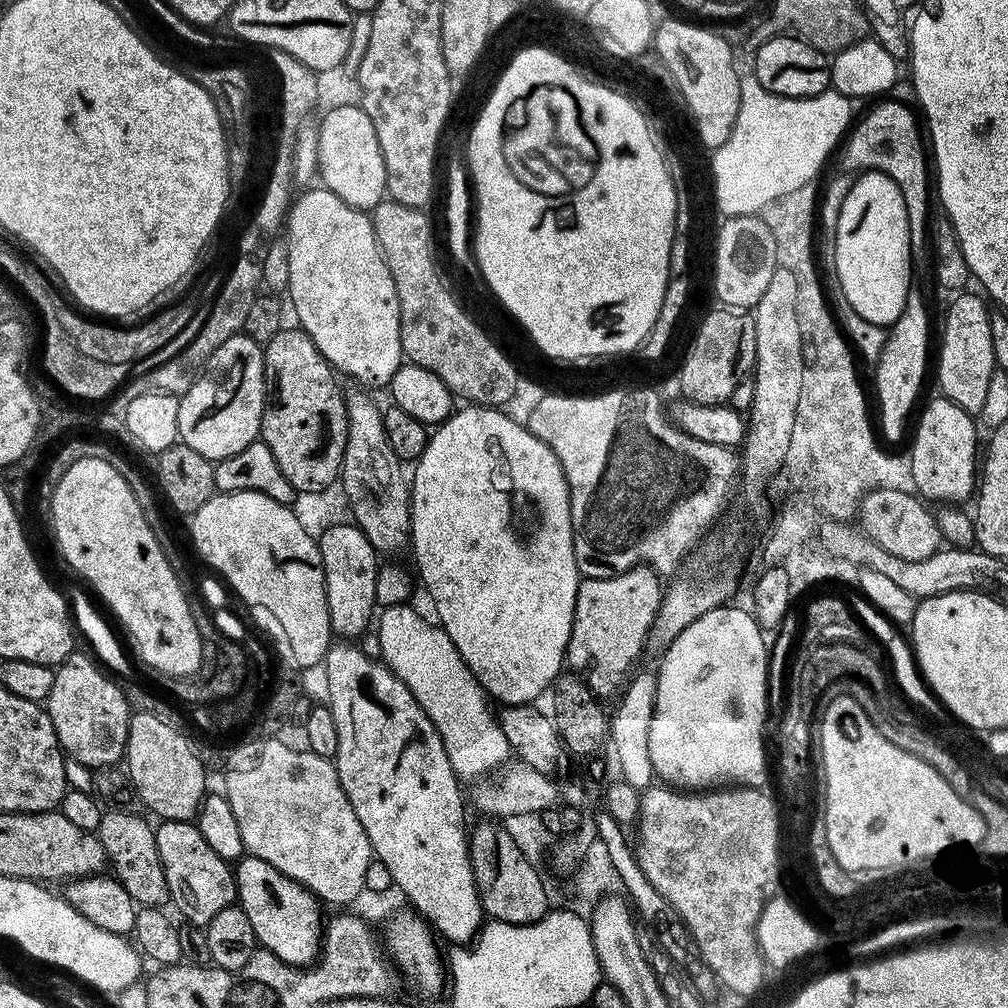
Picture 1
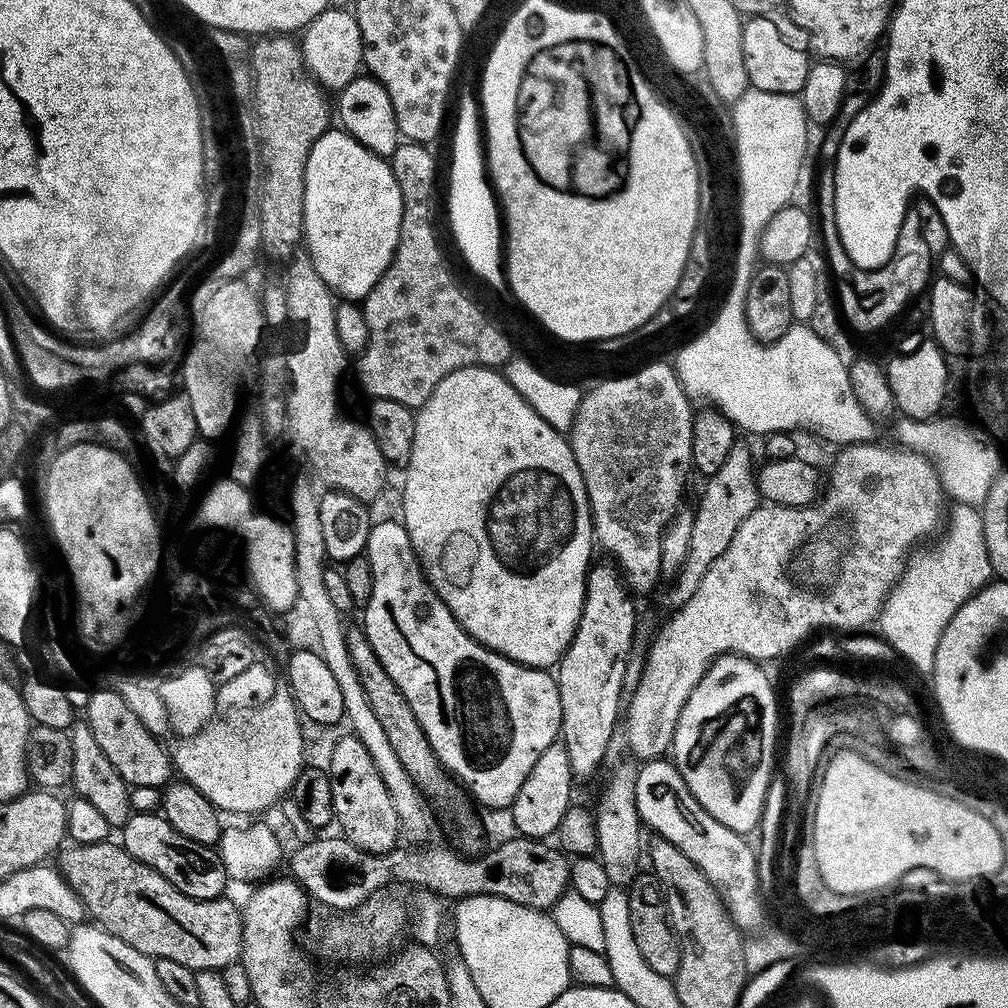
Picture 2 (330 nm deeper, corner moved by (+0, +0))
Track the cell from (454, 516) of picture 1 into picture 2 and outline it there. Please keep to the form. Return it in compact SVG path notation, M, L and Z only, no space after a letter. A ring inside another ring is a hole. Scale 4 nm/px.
M463 368L462 370L454 370L454 374L446 374L446 378L442 378L442 382L438 382L438 386L434 390L434 394L430 394L430 398L415 413L416 425L414 426L413 449L410 450L409 458L406 463L404 472L404 516L402 515L402 523L404 529L408 532L408 537L412 543L412 548L416 551L416 556L420 559L420 567L423 568L425 576L432 583L432 589L442 598L442 602L448 604L448 608L454 614L454 618L461 626L467 630L470 635L476 639L482 646L486 646L490 650L494 650L498 654L502 654L506 658L510 658L519 664L525 664L527 668L543 668L551 669L553 666L559 665L561 656L570 646L570 642L576 633L579 618L582 617L584 604L584 596L587 593L587 578L592 559L592 544L594 548L594 529L592 527L592 508L588 505L588 491L584 485L582 478L582 470L578 466L578 462L572 453L572 445L562 435L558 429L552 428L546 421L541 418L534 409L532 409L526 398L522 398L518 394L518 390L511 385L503 371L494 368ZM520 468L546 468L552 470L554 474L558 474L568 486L570 486L570 494L574 498L574 506L576 506L576 528L574 528L574 536L572 542L560 552L560 556L556 560L552 560L548 566L544 566L542 572L538 572L532 578L520 578L514 576L510 572L506 572L496 558L492 556L492 550L488 546L486 534L484 534L484 504L490 500L490 496L494 494L494 490L500 486L500 482L512 474L514 470Z

